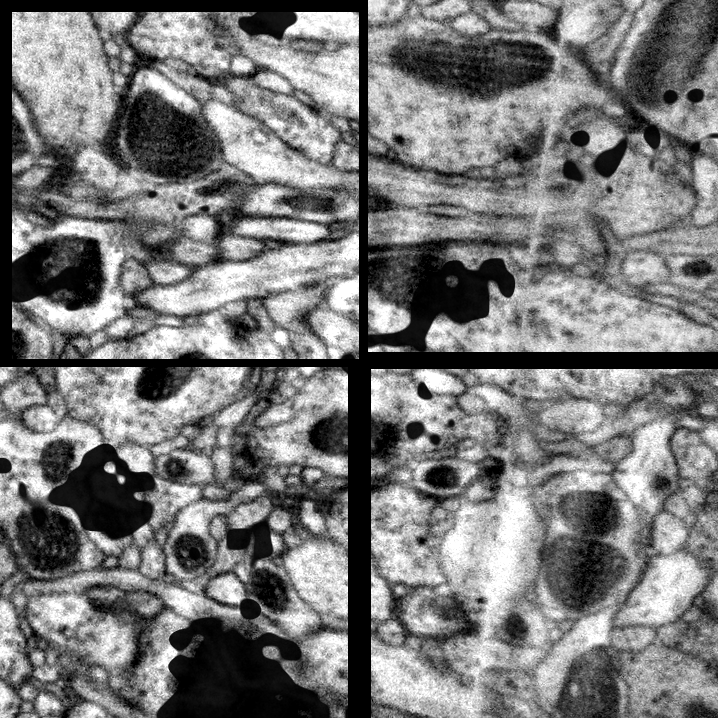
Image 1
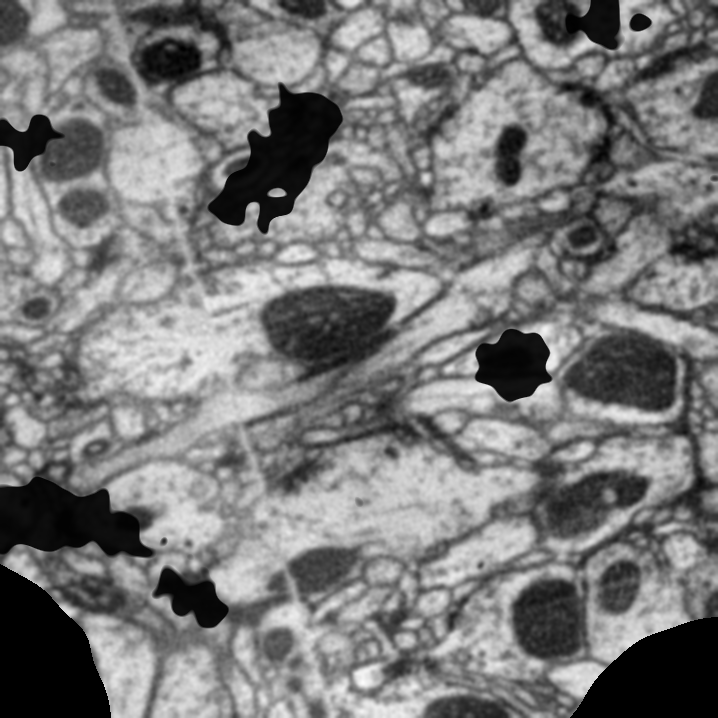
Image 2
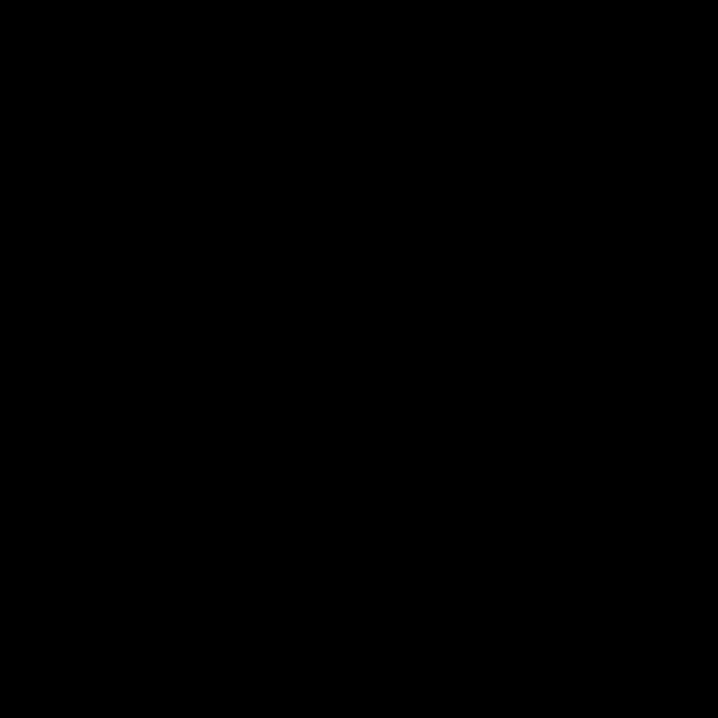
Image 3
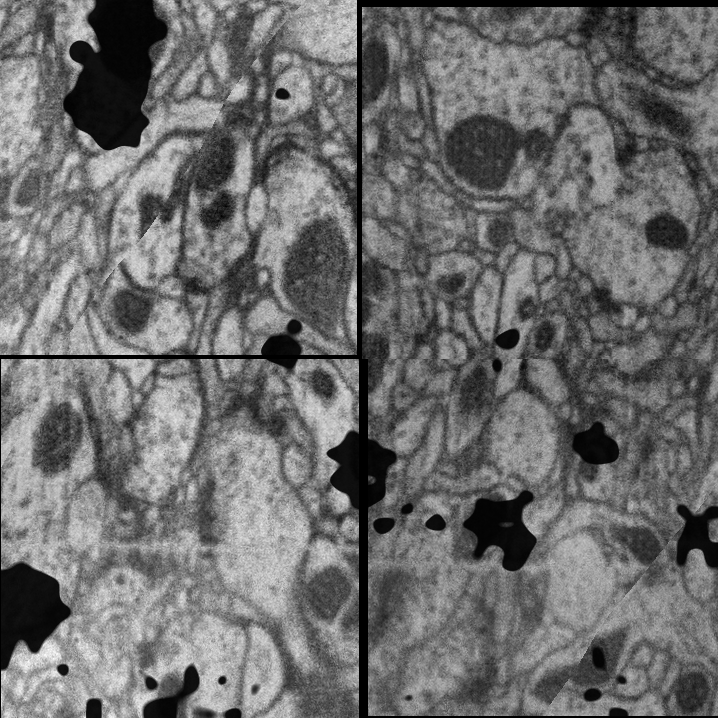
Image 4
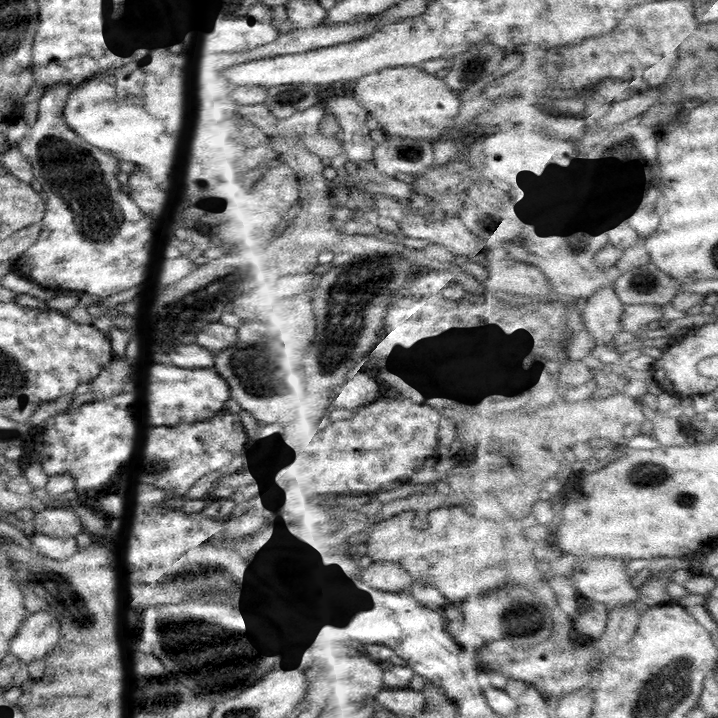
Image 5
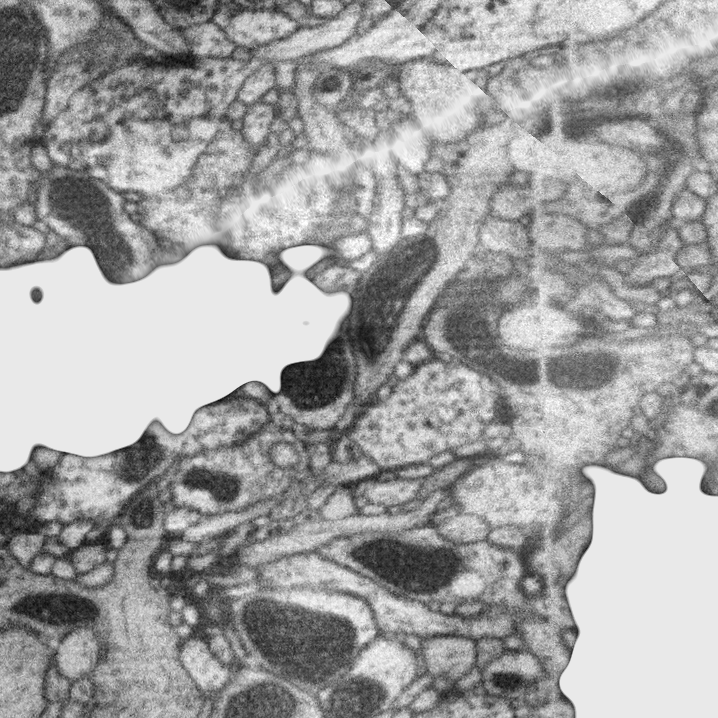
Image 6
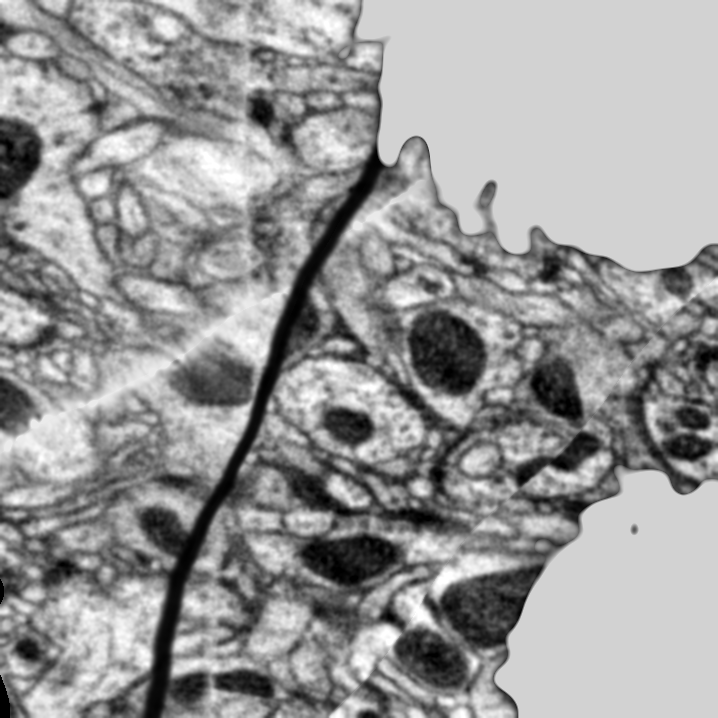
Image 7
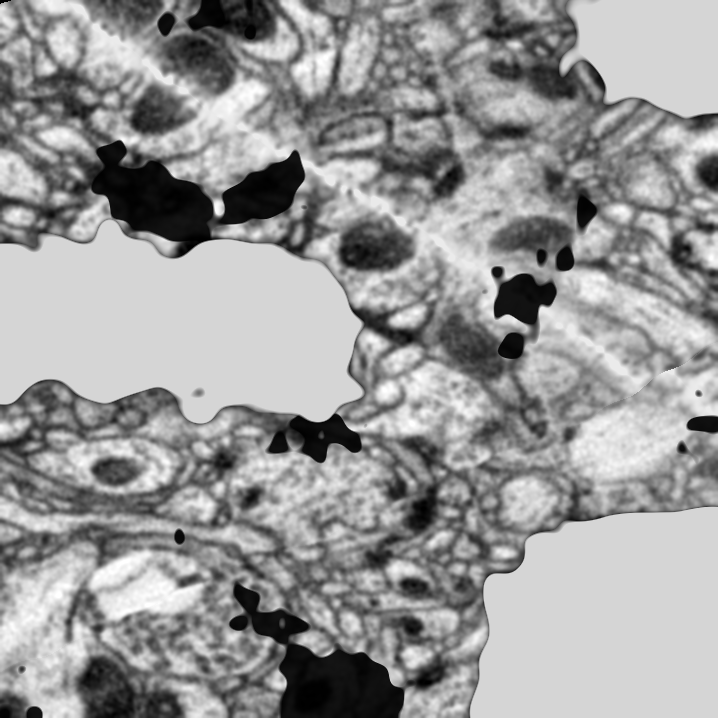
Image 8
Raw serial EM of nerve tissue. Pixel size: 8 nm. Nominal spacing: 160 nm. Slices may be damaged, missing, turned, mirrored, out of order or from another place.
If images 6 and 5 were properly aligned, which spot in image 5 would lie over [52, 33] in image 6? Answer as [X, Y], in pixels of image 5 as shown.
[65, 3]

